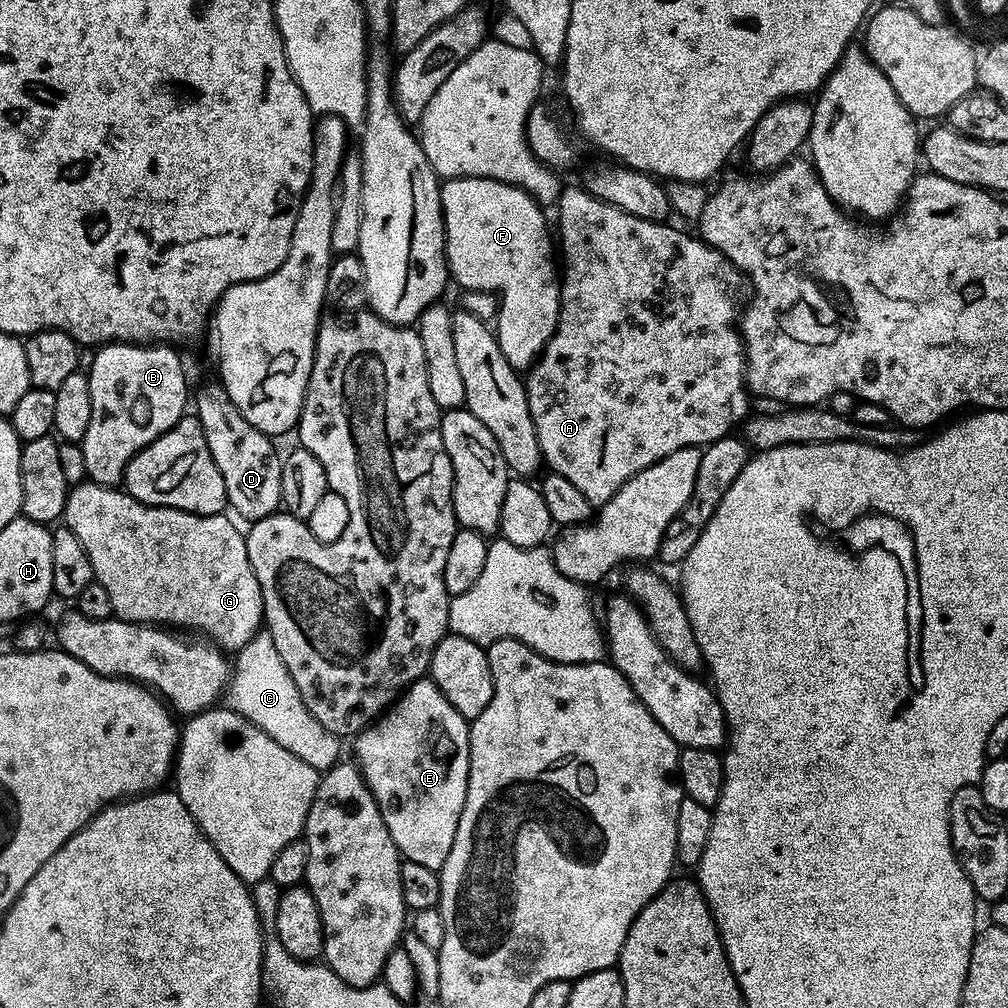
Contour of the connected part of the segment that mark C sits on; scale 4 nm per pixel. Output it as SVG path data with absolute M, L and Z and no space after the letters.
M268 631L257 632L256 637L238 649L235 656L234 671L226 689L227 707L270 734L278 746L286 746L286 750L290 750L294 758L302 758L306 766L314 766L321 774L333 768L341 759L341 737L330 734L330 730L306 710L306 702L302 702L302 694L298 694L298 686L294 686L294 678L290 678L290 670L286 670Z

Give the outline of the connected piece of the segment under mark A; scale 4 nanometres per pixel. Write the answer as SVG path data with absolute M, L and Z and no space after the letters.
M587 187L566 188L559 193L560 201L556 204L556 216L560 219L558 244L565 248L560 317L555 334L527 373L526 387L530 416L537 431L543 463L551 471L574 482L574 486L586 494L593 506L599 506L614 498L614 494L618 494L630 477L637 476L642 470L654 466L654 462L674 454L674 450L712 444L723 436L733 435L737 431L736 427L739 429L748 420L750 393L746 383L744 341L738 327L738 308L736 312L736 291L740 288L740 280L742 284L742 276L719 250L705 244L699 235L687 236L682 229L671 228L668 222L634 218L634 214L626 214L626 210L610 206L610 202L602 202L602 198L590 194Z

